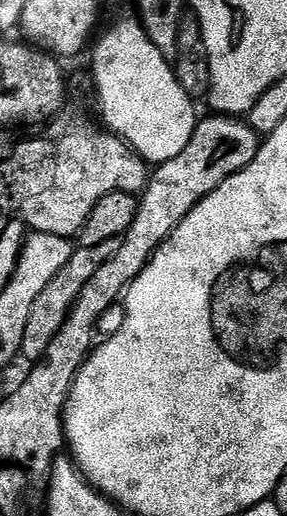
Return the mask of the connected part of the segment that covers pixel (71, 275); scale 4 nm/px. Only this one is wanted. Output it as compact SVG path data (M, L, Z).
M113 239L91 247L79 246L74 252L72 261L68 261L68 265L64 265L64 269L60 269L60 273L56 273L56 277L52 277L52 281L45 287L44 293L40 293L40 297L36 297L36 302L32 304L28 326L24 328L21 353L23 360L37 361L46 356L46 350L52 345L52 337L56 337L56 333L60 333L60 329L66 324L70 310L74 308L74 302L80 297L84 285L88 285L88 281L92 281L96 269L100 269L100 265L104 265L104 261L116 257L121 244L121 239Z

